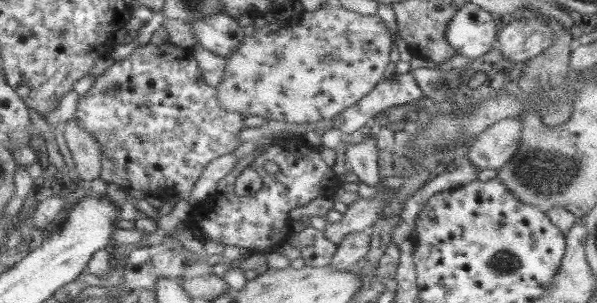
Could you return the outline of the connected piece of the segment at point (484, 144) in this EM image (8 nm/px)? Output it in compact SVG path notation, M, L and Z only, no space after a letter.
M504 119L499 120L496 124L489 126L483 130L474 141L468 153L468 160L474 163L474 166L480 170L504 168L506 163L514 160L518 148L520 148L522 140L523 122L518 119Z

